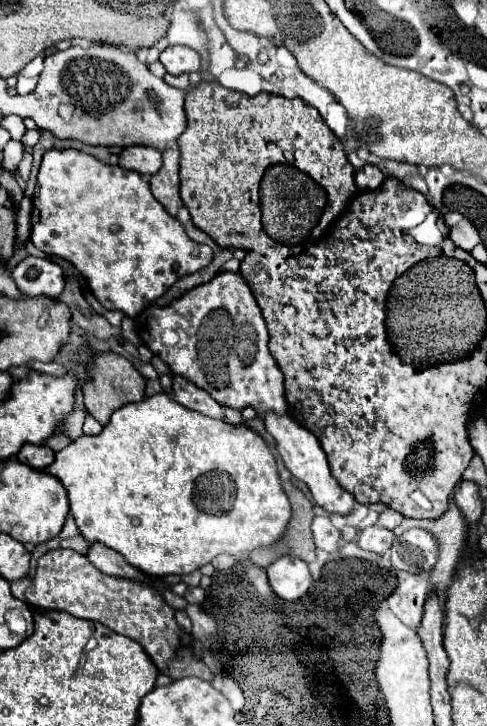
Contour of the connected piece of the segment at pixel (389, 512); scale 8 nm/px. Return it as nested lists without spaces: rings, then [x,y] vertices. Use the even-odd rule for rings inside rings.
[[[387,507],[387,509],[379,515],[377,525],[383,525],[383,527],[387,527],[387,529],[395,529],[401,521],[403,521],[403,515],[397,513],[395,509],[389,509],[389,507]]]

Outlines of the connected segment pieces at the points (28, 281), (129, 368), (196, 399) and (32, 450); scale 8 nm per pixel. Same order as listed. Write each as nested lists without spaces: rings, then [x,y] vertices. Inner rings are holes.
[[[25,257],[13,269],[15,283],[25,297],[51,297],[57,299],[65,287],[63,271],[57,263],[41,257]]]
[[[107,351],[107,353],[95,353],[87,369],[91,373],[91,379],[83,385],[83,395],[85,395],[85,407],[93,419],[97,419],[101,425],[107,425],[111,415],[133,401],[141,401],[145,397],[145,379],[141,373],[121,355]]]
[[[179,375],[173,377],[173,399],[177,399],[187,409],[193,409],[201,415],[207,415],[213,419],[225,419],[223,407],[207,391],[195,387],[193,383],[189,383]]]
[[[27,443],[27,445],[21,447],[21,451],[17,453],[17,459],[19,459],[21,463],[33,467],[33,469],[43,471],[43,469],[47,469],[47,467],[53,463],[55,451],[53,451],[51,447],[47,447],[47,445],[31,445],[31,443]]]

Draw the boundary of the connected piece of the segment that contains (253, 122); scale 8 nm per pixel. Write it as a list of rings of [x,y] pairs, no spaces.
[[[167,73],[163,79],[185,91],[187,129],[177,141],[181,149],[181,199],[195,227],[205,231],[219,247],[255,251],[279,259],[299,255],[299,247],[281,247],[281,243],[273,243],[273,239],[261,231],[257,183],[261,181],[261,171],[265,171],[269,163],[285,163],[285,151],[291,151],[293,165],[313,175],[329,195],[325,215],[321,215],[317,237],[313,239],[319,239],[325,229],[331,227],[347,207],[347,199],[357,193],[355,167],[349,163],[341,141],[323,123],[315,107],[309,107],[301,99],[287,99],[271,93],[251,97],[225,89],[217,81],[201,81],[191,87],[185,73]]]

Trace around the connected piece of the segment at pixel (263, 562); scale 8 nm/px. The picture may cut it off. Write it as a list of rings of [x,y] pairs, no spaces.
[[[291,481],[283,483],[283,491],[287,493],[287,497],[291,501],[291,511],[293,511],[291,521],[279,541],[275,541],[269,547],[251,551],[249,557],[255,565],[267,567],[269,563],[273,563],[273,559],[279,559],[281,555],[293,555],[307,563],[311,563],[315,559],[315,543],[311,537],[313,507],[311,507],[309,499]]]

